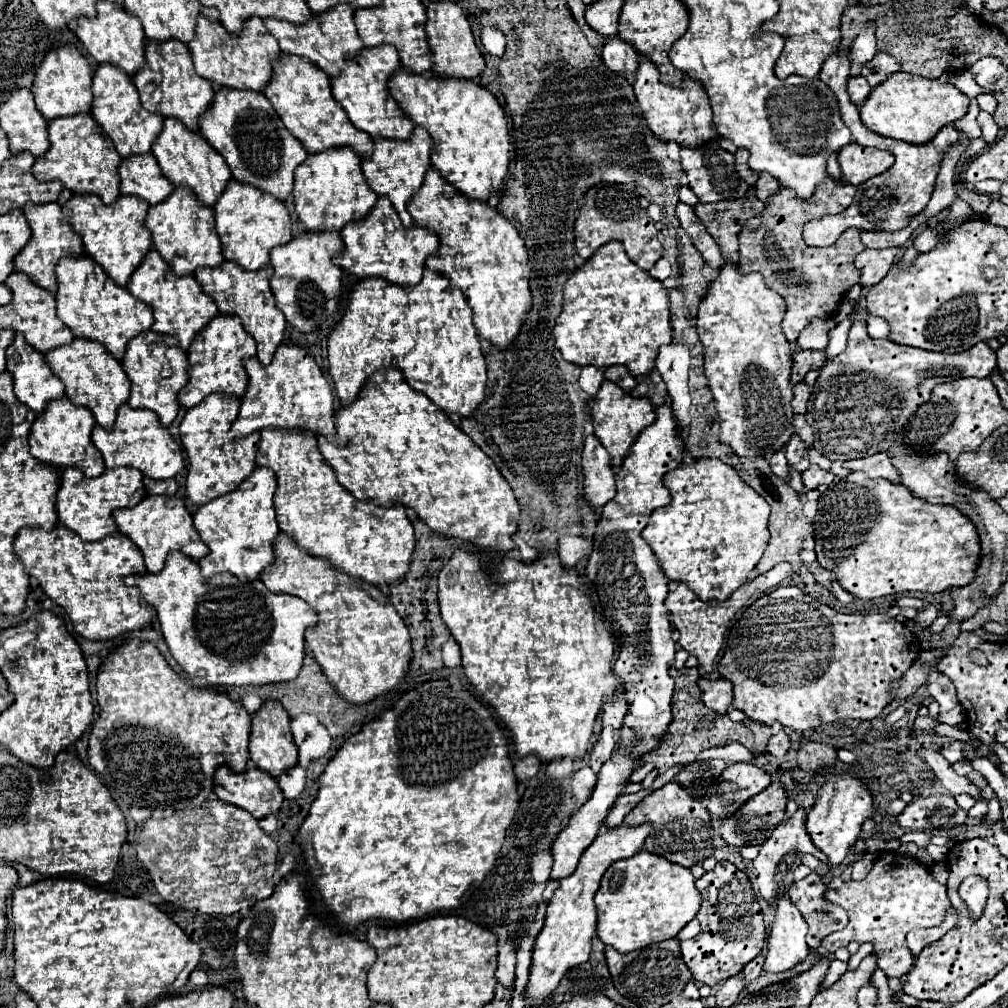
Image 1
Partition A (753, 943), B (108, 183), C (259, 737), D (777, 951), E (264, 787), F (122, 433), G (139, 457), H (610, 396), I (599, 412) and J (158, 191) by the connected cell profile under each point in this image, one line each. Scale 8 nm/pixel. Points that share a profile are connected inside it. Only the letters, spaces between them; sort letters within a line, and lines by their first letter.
A
B
C
D
E
F G
H I
J

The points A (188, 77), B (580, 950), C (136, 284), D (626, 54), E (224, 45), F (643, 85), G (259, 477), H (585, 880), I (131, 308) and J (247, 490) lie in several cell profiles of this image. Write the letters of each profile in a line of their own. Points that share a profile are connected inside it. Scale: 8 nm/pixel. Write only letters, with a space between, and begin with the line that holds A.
A
B H
C
D
E
F
G J
I

